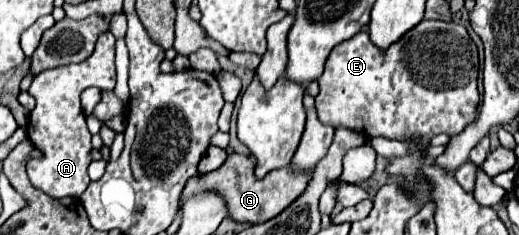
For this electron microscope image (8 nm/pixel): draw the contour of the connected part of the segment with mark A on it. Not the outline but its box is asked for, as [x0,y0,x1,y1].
[27,32,115,200]

